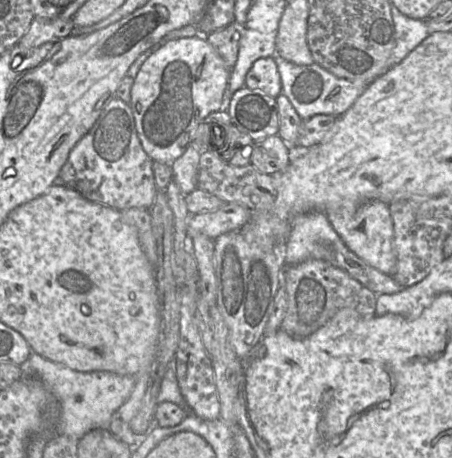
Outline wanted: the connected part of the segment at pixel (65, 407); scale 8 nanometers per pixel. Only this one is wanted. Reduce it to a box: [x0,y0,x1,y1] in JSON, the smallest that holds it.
[20,348,135,440]

